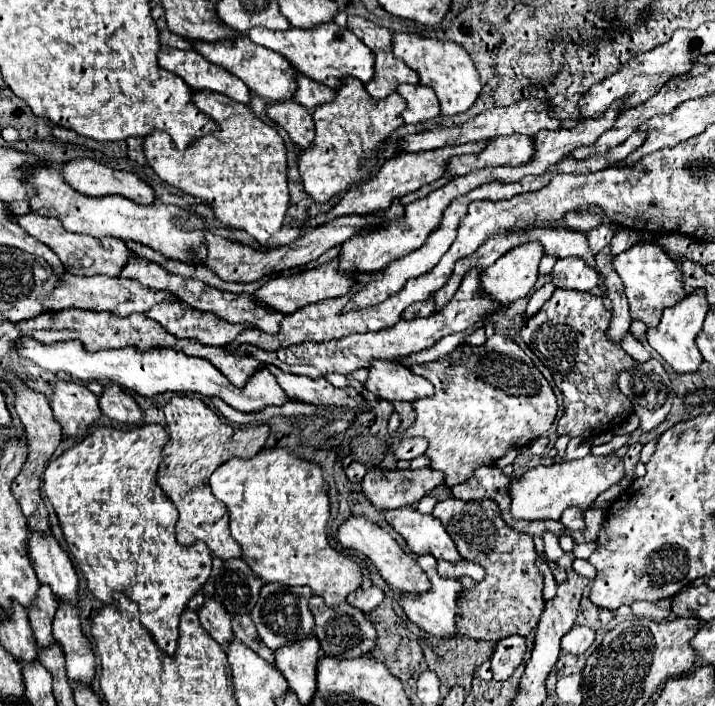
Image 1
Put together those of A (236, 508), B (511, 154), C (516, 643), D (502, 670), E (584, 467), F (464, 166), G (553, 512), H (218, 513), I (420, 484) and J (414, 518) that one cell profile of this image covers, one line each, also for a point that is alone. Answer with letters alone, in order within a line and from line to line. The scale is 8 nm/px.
A
B F
C D
E G
H
I
J

